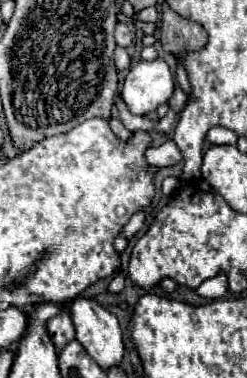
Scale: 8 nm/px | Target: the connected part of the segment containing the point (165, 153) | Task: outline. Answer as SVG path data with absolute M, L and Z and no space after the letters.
M168 140L166 144L162 144L158 148L150 148L146 152L146 160L158 168L172 168L178 162L182 162L182 154L180 154L178 146L172 140Z

